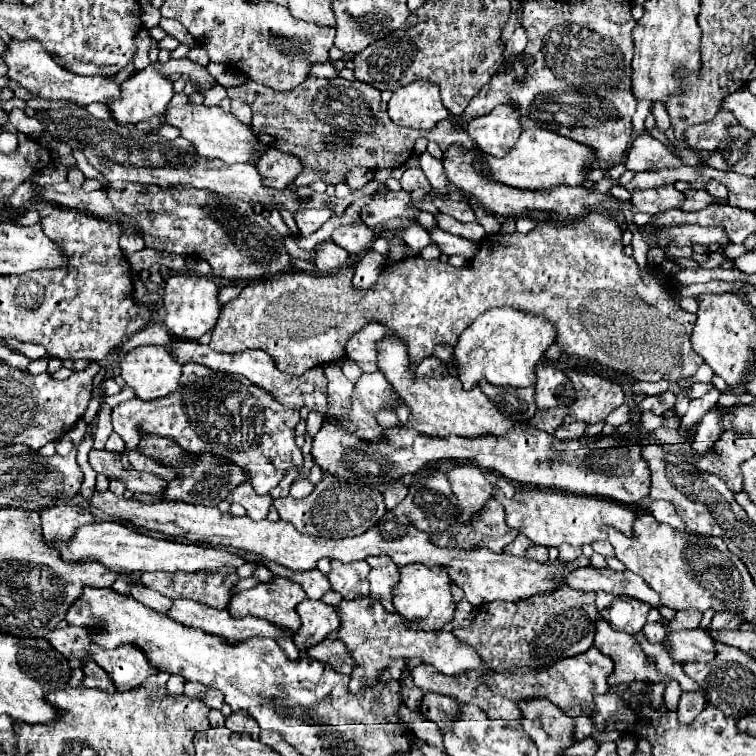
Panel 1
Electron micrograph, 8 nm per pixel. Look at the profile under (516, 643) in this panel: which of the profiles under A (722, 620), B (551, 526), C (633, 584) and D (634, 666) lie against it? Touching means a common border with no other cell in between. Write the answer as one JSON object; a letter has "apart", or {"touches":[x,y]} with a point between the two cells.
{"A":"apart","B":"apart","C":{"touches":[579,589]},"D":{"touches":[595,630]}}

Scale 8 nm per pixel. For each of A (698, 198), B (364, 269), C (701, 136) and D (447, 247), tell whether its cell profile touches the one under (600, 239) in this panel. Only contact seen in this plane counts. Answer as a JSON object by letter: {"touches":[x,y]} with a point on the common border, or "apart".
{"A":"apart","B":{"touches":[372,284]},"C":"apart","D":{"touches":[475,253]}}

